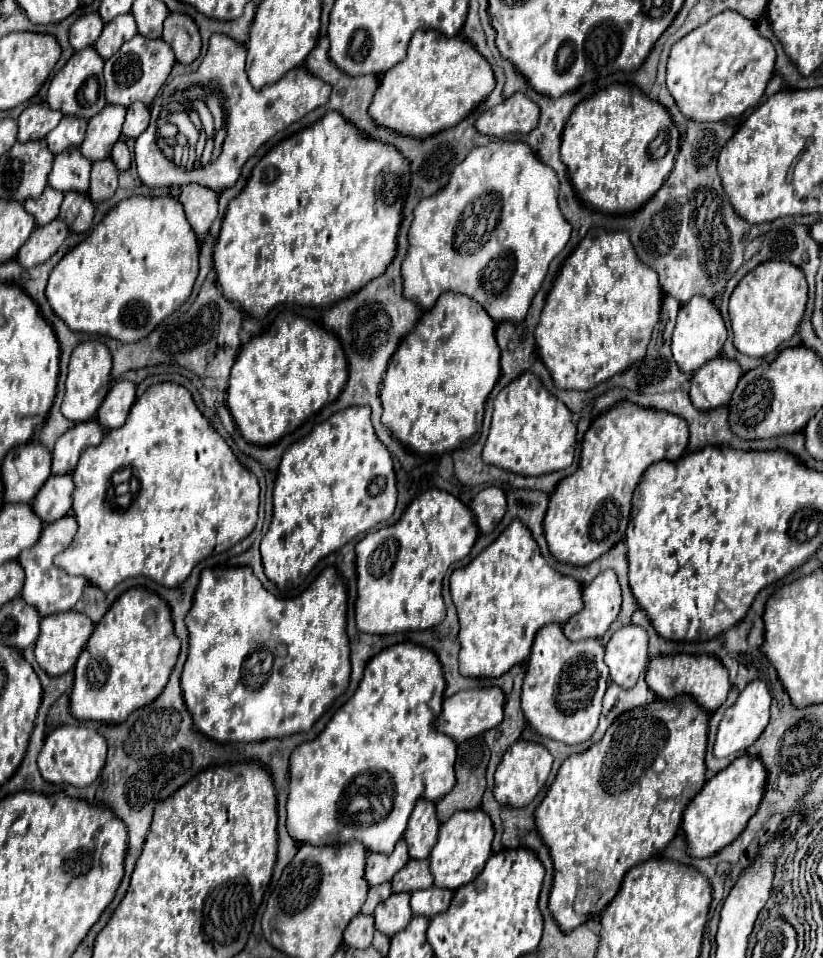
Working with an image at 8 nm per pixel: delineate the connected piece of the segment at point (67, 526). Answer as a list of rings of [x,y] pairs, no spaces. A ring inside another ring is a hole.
[[[65,515],[63,519],[57,519],[55,523],[45,525],[35,547],[29,547],[27,551],[23,551],[23,555],[19,555],[19,563],[25,569],[25,585],[23,585],[21,597],[27,603],[35,605],[41,617],[73,609],[83,593],[83,587],[87,585],[87,579],[71,577],[61,567],[55,565],[55,557],[71,545],[75,531],[77,531],[77,519],[73,515]]]

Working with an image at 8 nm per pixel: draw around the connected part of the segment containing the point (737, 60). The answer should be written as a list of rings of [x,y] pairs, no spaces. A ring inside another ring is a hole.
[[[723,11],[711,17],[705,25],[681,37],[669,53],[667,61],[667,89],[677,101],[683,115],[695,121],[723,121],[727,117],[737,117],[747,109],[753,109],[765,93],[769,79],[775,69],[775,49],[769,39],[761,37],[755,23],[737,11]]]

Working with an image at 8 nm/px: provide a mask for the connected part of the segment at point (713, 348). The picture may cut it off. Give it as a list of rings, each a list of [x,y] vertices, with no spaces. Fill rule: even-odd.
[[[695,295],[695,299],[691,299],[679,309],[677,323],[673,329],[673,341],[671,341],[673,359],[681,371],[693,373],[713,357],[721,355],[725,339],[727,339],[727,329],[719,309],[709,299],[703,299],[703,295]]]

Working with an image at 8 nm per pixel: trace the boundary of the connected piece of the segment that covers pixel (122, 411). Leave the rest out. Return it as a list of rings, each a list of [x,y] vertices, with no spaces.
[[[117,381],[109,389],[105,401],[97,411],[97,421],[103,429],[117,429],[125,423],[131,405],[137,399],[137,385],[133,381]]]

